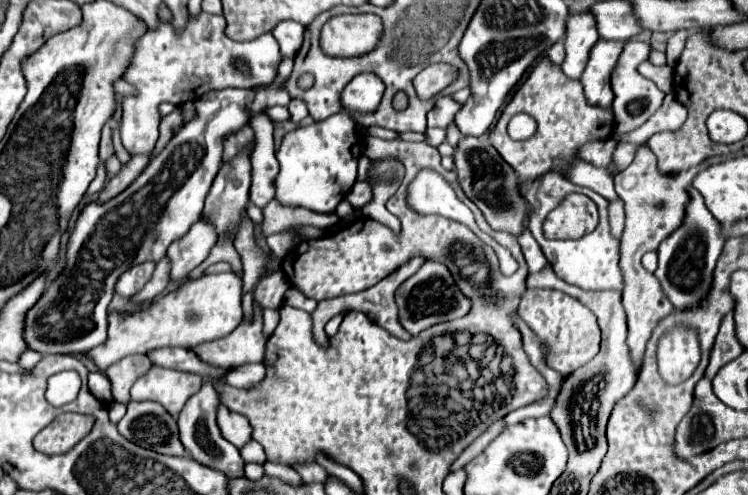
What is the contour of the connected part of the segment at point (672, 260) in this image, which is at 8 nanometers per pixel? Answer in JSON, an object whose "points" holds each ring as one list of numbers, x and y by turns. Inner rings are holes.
{"points":[[696,189,690,191,690,201,686,209,686,219,680,229,668,241,660,243,658,249,658,269,654,271,656,279,662,285,664,295,670,299,670,303,678,309,694,309,698,307,710,293,712,289,712,277,714,277,714,267,716,261,722,253,722,233,718,221,712,217,712,213,706,209,704,199]]}

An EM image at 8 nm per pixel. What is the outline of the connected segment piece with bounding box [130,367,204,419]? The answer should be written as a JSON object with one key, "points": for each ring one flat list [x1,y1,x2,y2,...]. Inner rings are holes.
{"points":[[152,367,130,389,132,401,156,401,174,419,180,415,186,401,198,393,204,379,198,373,172,371,164,367]]}

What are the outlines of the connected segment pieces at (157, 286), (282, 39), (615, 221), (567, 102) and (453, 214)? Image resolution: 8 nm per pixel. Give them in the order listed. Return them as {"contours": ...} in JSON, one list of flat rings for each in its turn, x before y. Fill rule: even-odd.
{"contours":[[[164,257,162,261,156,263,156,271,152,275,152,279,144,285,144,289,134,295,136,301,144,301,144,299,154,299,158,295,162,295,168,289,168,281,170,281,170,259]],[[282,21,272,35,276,37,280,51,284,57,294,57,302,45,302,37,304,37,304,25,296,23,296,21]],[[620,199,610,203,610,229,612,229,612,235,620,239,624,231,624,205]],[[544,55,532,67,526,81,518,87,512,101,504,107,496,127,490,131,490,143,500,153,500,157,516,171,516,175,524,183,530,183,540,173,552,171,552,159,554,157,574,159,574,153,582,143,610,137,612,117,614,117,612,111,588,105,586,97,582,93,582,83,574,81,574,79,568,79,564,75,564,71],[520,111,532,115,538,121,538,129,536,129,534,137,530,137,528,141,516,143,508,137,506,125,508,125,510,117,520,113]],[[432,169,420,171,420,175,412,181,410,193,408,193,408,205,420,213,436,213,452,221,464,223,484,243,492,245,492,237,478,229,472,211,464,207,464,203,456,197,454,189]]]}

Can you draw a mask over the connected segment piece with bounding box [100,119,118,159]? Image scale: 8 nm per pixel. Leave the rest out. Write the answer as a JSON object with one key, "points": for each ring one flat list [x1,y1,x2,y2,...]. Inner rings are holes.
{"points":[[110,119,110,121,104,125,104,129,102,129,102,141,100,141,100,157,102,157,102,159,108,159,108,157,114,153,110,133,112,133,112,129,116,127,116,123,118,123,116,119]]}

